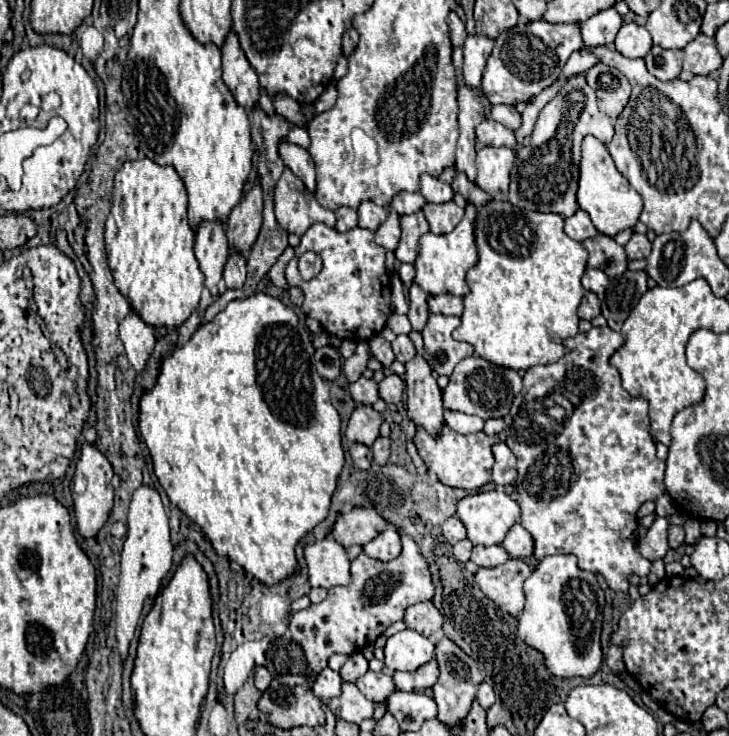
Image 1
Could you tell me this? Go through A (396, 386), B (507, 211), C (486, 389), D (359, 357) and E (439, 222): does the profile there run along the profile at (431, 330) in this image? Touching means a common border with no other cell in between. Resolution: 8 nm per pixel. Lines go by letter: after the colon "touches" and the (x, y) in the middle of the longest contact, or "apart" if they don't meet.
A: apart
B: touches (461, 340)
C: touches (459, 362)
D: apart
E: apart

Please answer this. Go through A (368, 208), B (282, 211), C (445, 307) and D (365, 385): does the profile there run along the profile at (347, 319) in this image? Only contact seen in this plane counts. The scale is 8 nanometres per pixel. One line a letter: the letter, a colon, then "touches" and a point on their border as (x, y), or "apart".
A: touches (366, 228)
B: touches (316, 223)
C: apart
D: apart

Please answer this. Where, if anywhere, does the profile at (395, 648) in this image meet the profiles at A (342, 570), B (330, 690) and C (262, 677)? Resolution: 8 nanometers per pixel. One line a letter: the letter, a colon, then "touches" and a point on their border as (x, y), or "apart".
A: apart
B: apart
C: apart

